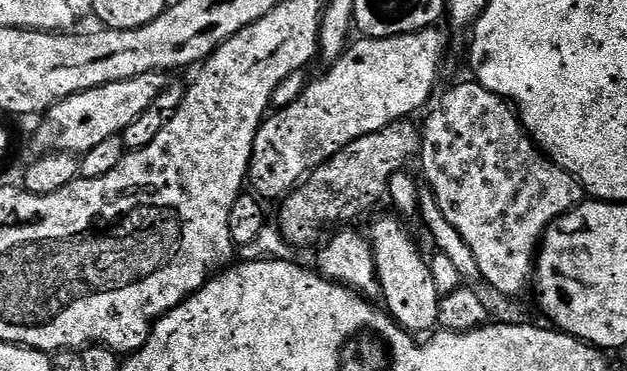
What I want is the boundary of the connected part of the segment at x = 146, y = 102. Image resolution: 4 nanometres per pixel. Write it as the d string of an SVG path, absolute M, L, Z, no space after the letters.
M149 71L146 75L100 85L96 89L81 91L61 99L59 103L53 103L37 120L38 128L30 143L31 149L35 151L33 154L38 157L47 153L69 153L79 157L85 155L96 149L100 141L121 135L128 125L135 123L157 101L158 94L166 89L167 82L165 74Z

